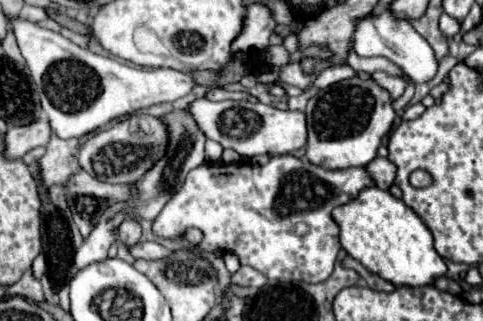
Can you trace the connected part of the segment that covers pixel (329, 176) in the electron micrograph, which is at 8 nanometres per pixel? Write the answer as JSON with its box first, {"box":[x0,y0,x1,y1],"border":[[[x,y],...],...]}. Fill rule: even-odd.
{"box":[153,154,373,284],"border":[[[293,154],[273,156],[265,166],[243,162],[201,164],[187,174],[181,190],[153,220],[153,234],[181,240],[189,228],[199,228],[205,232],[203,242],[195,246],[201,252],[231,252],[243,266],[259,270],[269,280],[317,284],[331,276],[341,250],[331,210],[353,200],[367,186],[373,184],[367,180],[365,168],[327,170]],[[297,220],[305,220],[311,226],[303,238],[287,232]]]}

